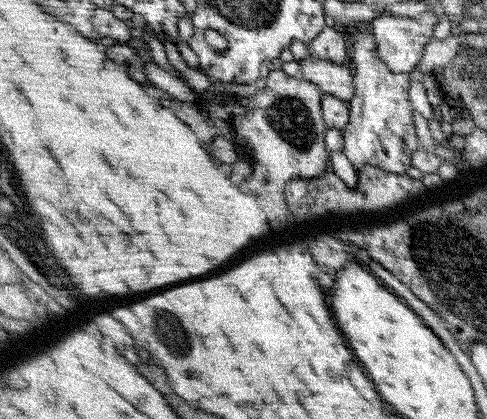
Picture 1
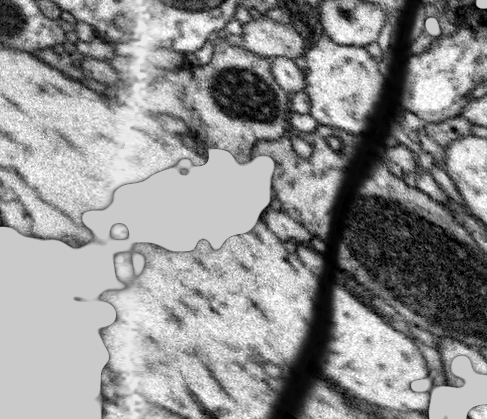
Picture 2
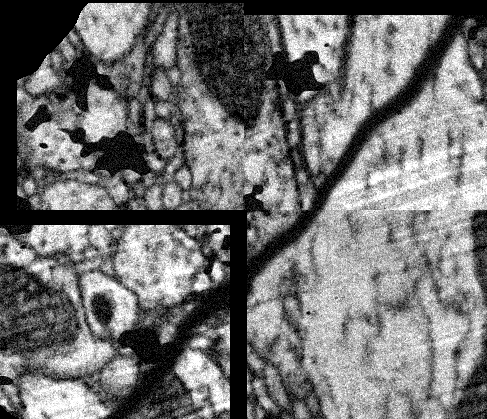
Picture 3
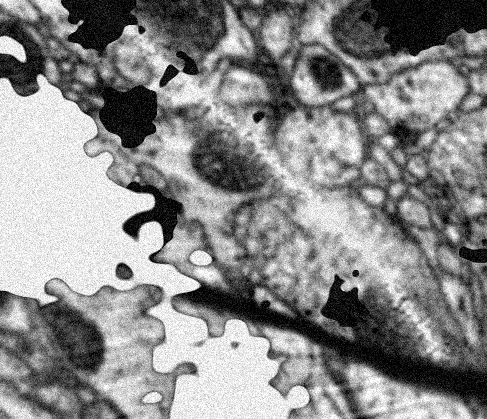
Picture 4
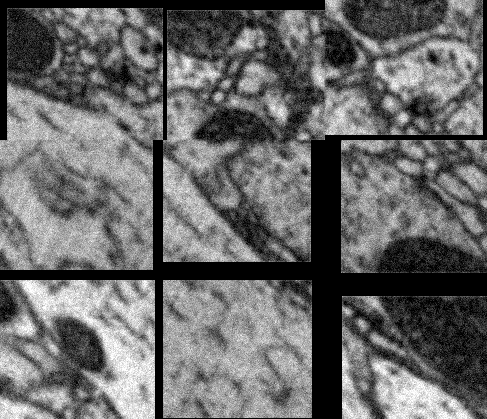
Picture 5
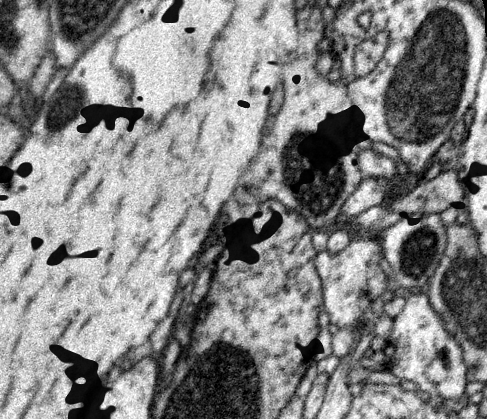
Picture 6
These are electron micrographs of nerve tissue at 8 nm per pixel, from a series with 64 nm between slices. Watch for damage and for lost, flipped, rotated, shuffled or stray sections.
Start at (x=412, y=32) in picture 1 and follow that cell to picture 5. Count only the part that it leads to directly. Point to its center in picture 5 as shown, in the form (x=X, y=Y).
(x=328, y=54)

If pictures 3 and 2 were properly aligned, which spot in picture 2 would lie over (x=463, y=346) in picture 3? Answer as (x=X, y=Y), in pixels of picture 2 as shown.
(x=26, y=225)

